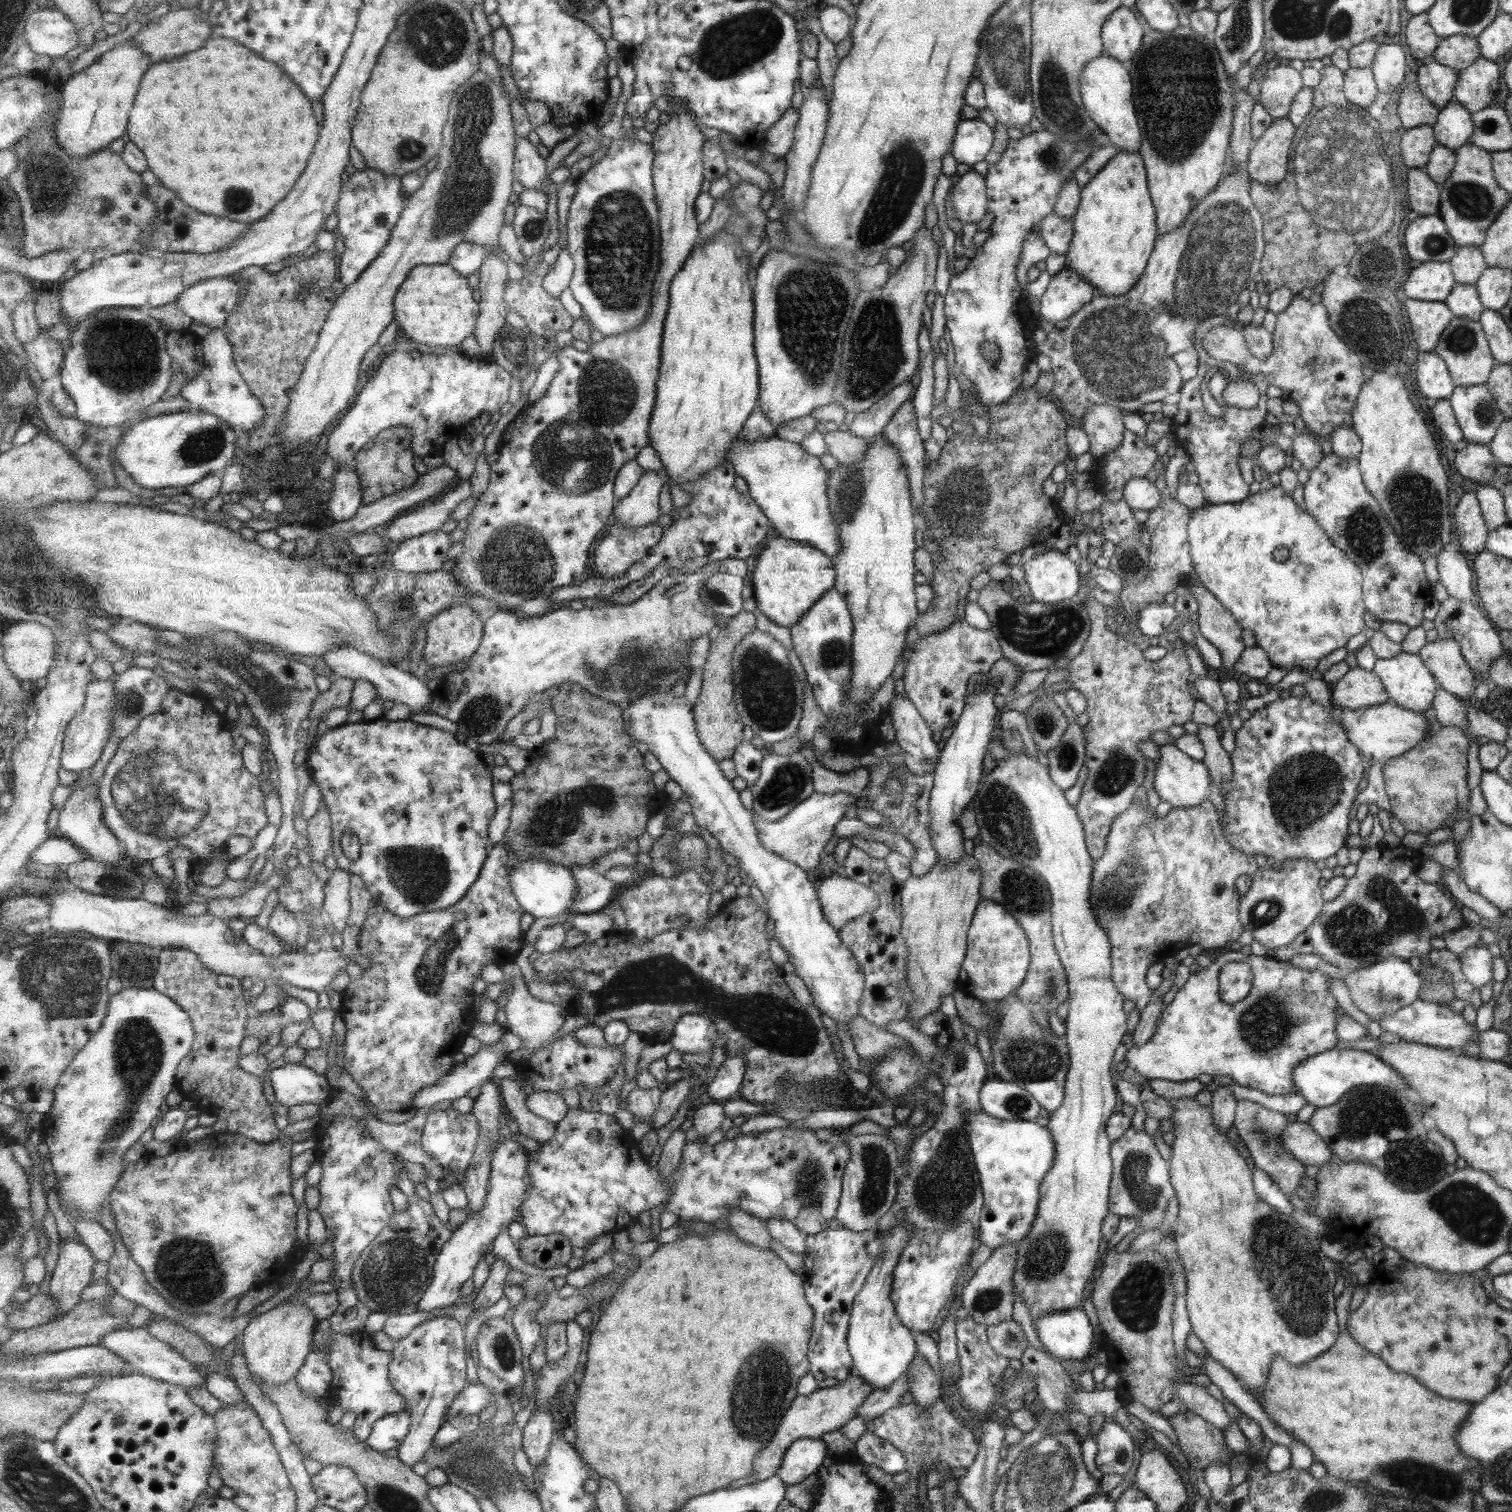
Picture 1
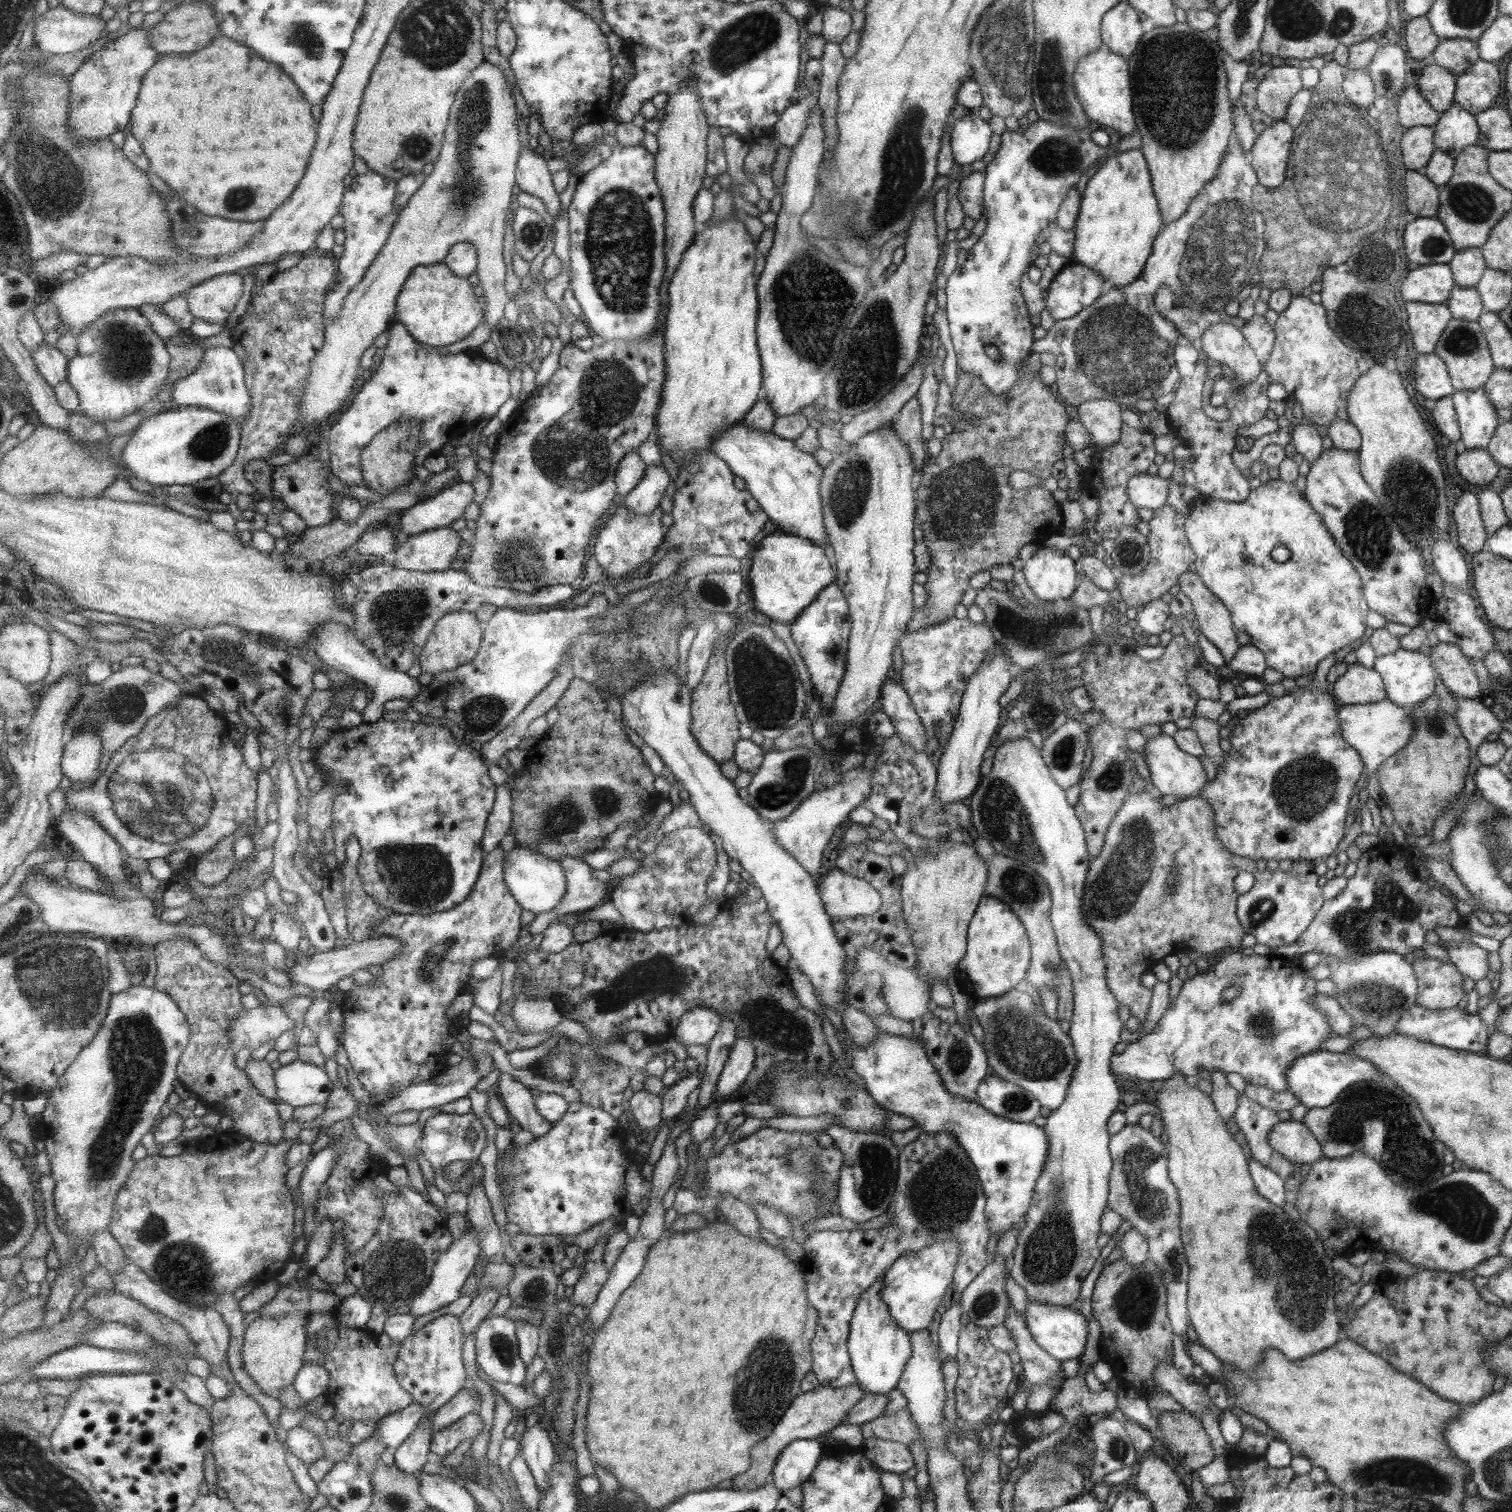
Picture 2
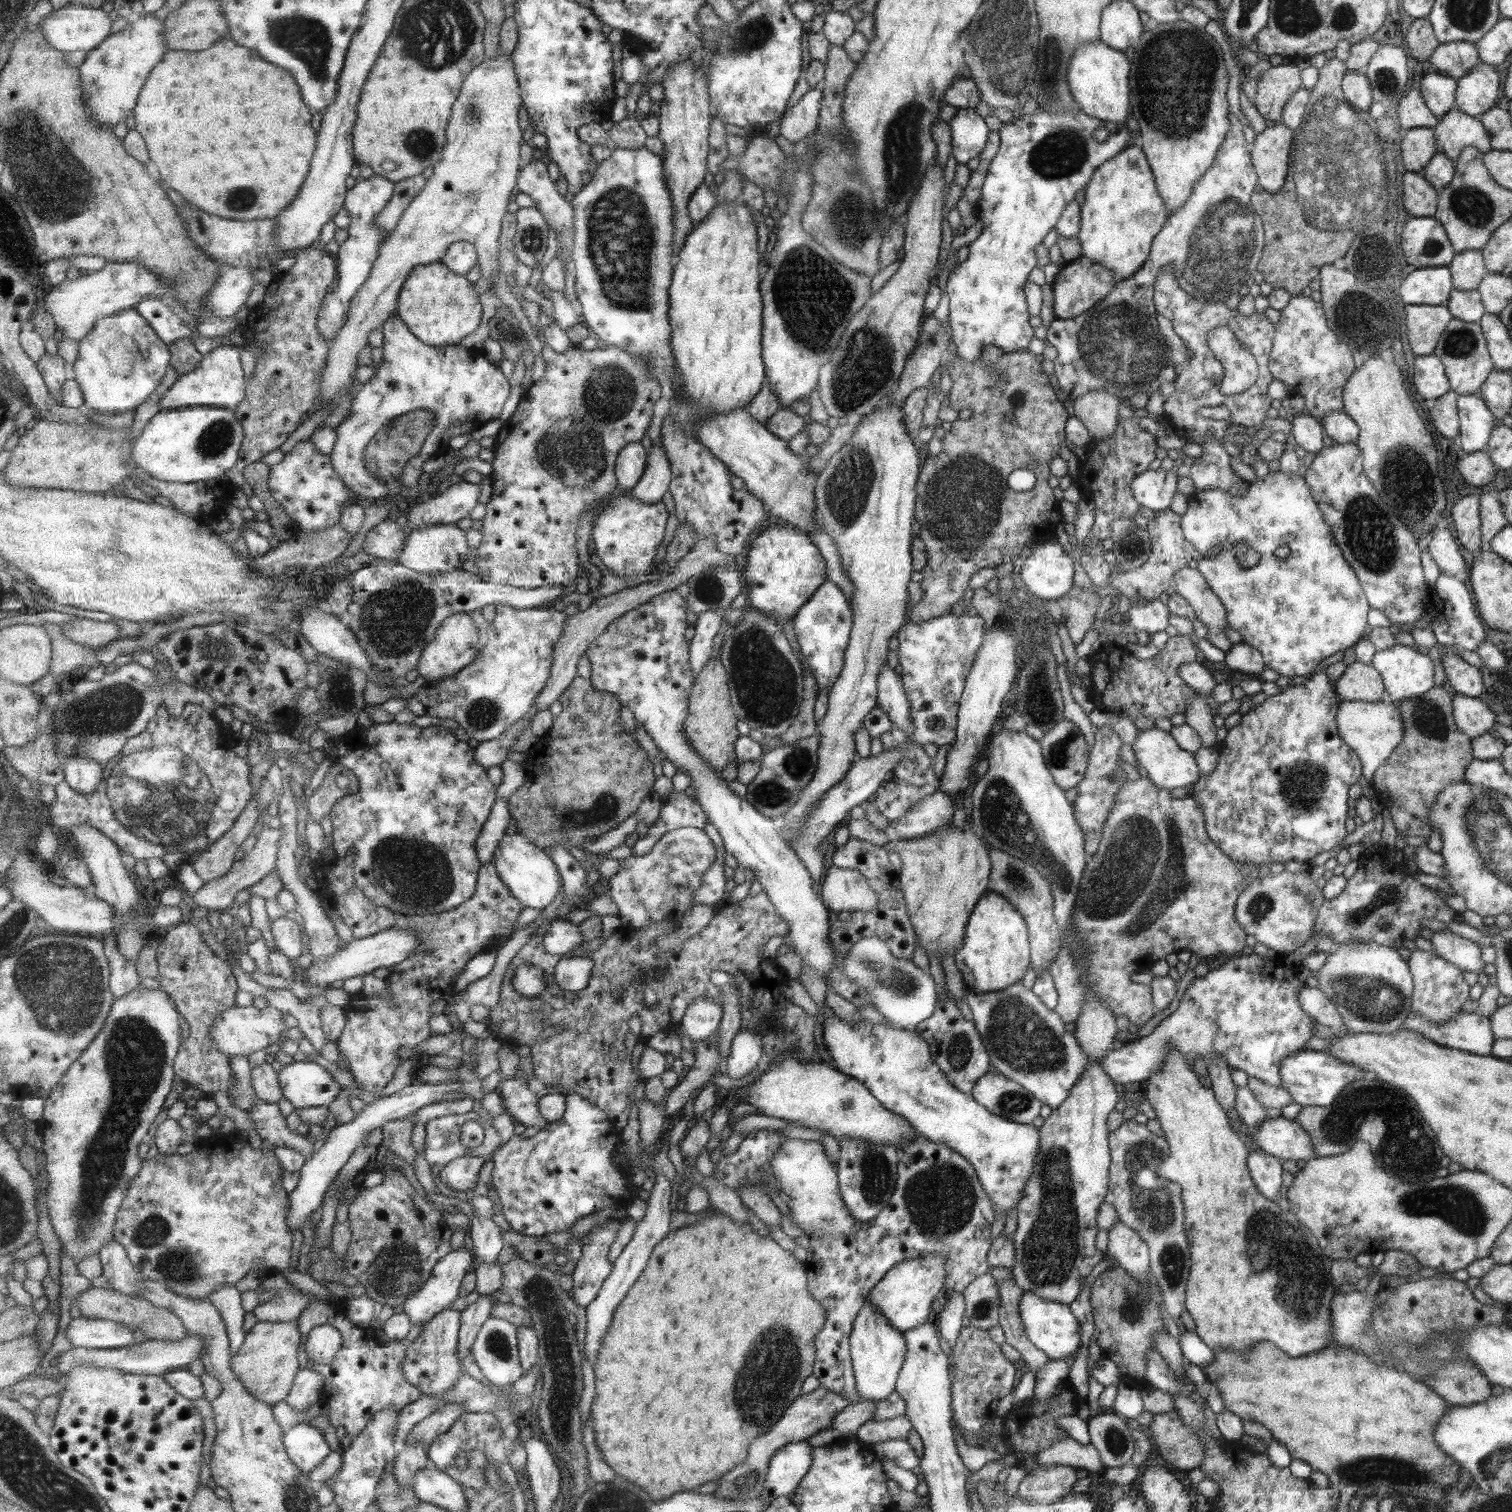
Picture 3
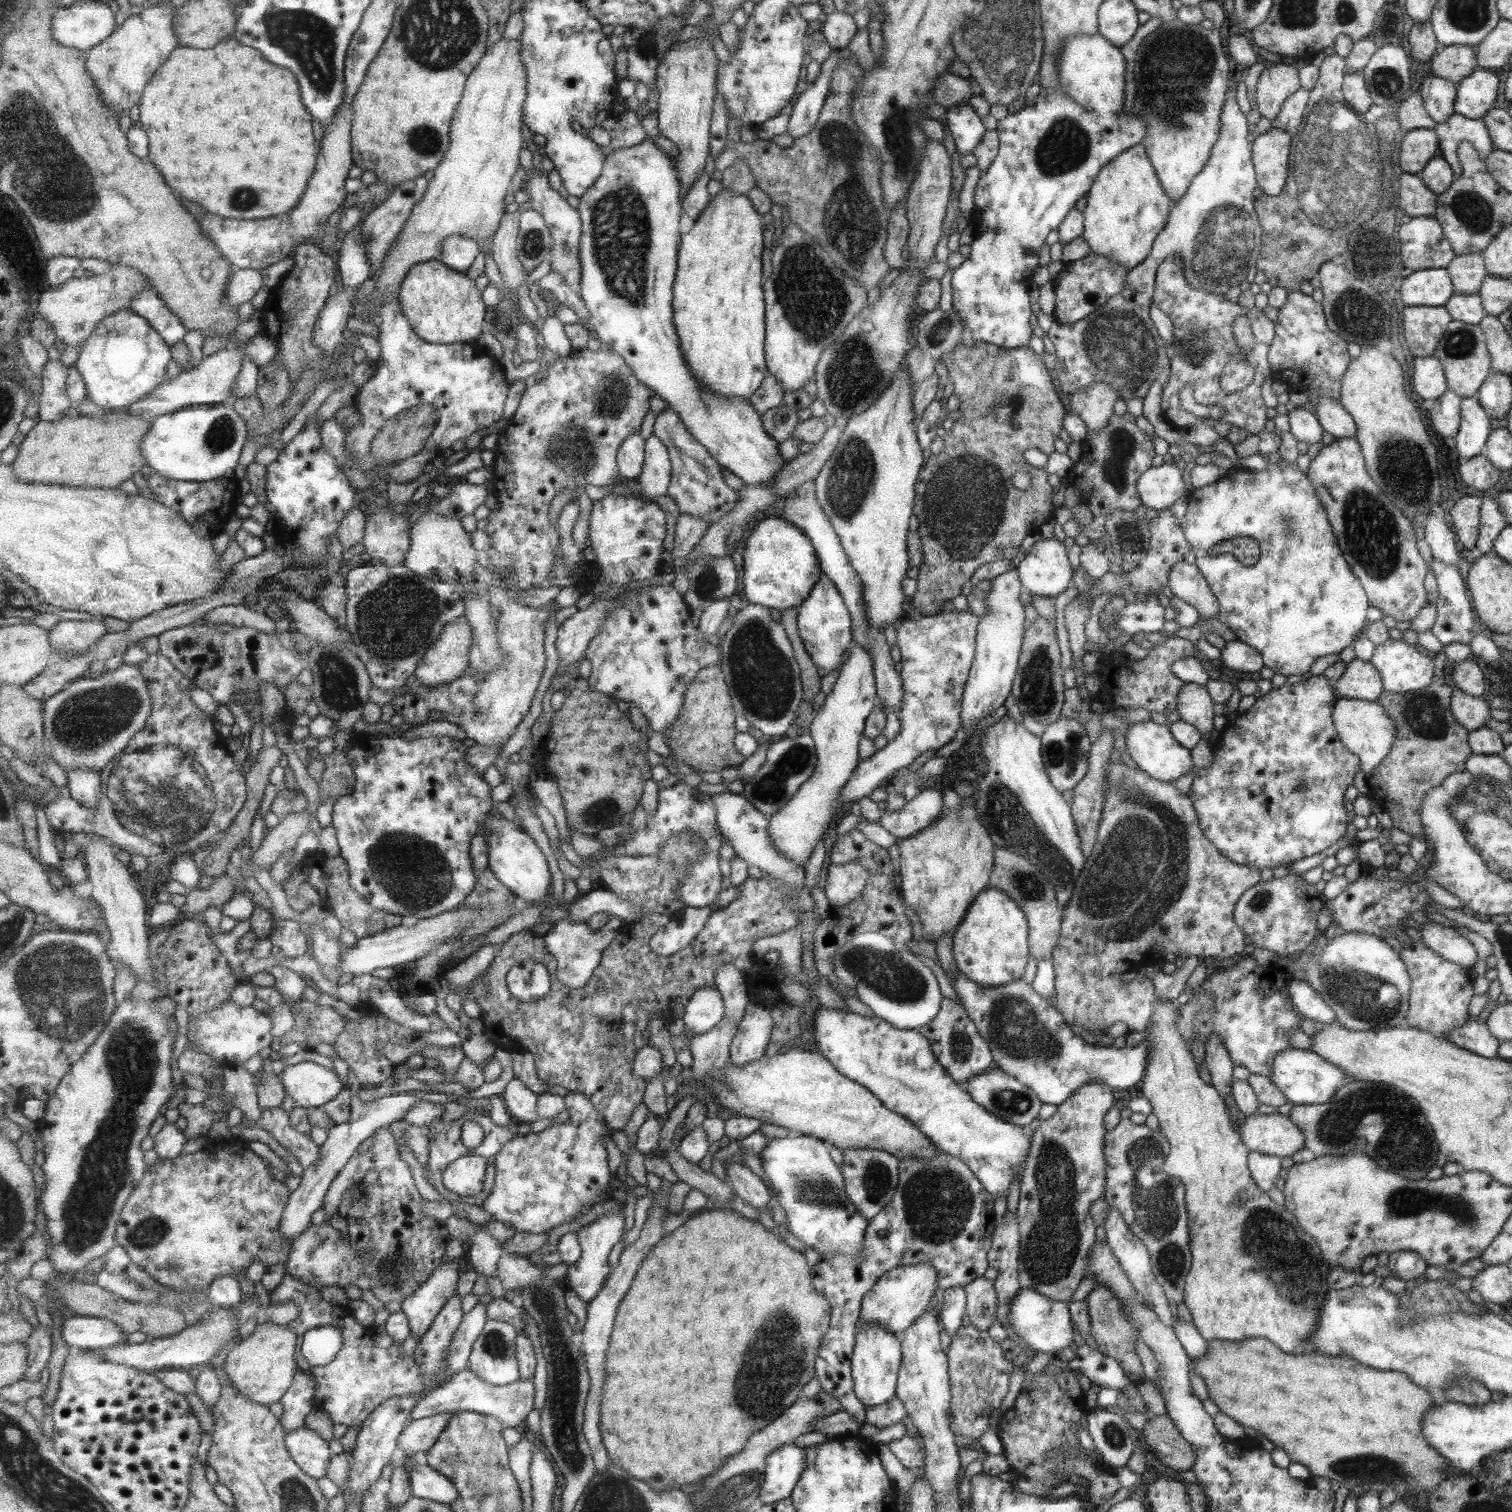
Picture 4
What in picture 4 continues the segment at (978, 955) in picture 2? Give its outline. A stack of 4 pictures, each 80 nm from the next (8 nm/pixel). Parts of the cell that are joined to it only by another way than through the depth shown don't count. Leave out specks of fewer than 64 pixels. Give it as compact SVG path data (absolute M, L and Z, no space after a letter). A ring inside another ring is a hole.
M986 886L952 934L952 957L957 971L981 986L1017 981L1027 962L1027 925L1019 906L998 888Z

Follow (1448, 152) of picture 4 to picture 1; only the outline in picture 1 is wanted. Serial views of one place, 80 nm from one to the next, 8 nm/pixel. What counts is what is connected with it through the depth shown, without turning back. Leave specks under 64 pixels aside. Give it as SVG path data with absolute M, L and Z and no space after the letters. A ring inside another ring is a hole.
M1451 100L1438 111L1437 120L1433 125L1437 144L1455 151L1469 142L1473 132L1473 118L1469 116L1469 111L1462 106L1462 103Z

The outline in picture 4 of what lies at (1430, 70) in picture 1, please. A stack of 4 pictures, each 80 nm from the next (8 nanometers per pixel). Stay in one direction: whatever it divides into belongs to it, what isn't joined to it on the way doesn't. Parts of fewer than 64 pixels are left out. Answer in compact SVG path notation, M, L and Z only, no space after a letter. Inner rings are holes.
M1435 76L1427 77L1418 91L1422 94L1425 111L1436 124L1447 122L1454 113L1454 101L1457 100L1457 83Z

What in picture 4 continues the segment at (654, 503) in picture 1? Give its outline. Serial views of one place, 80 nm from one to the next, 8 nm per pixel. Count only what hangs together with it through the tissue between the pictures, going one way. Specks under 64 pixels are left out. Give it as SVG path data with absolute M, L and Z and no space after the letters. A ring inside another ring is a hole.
M652 433L646 440L646 461L638 478L639 494L649 500L668 495L673 469L670 450L661 438Z

